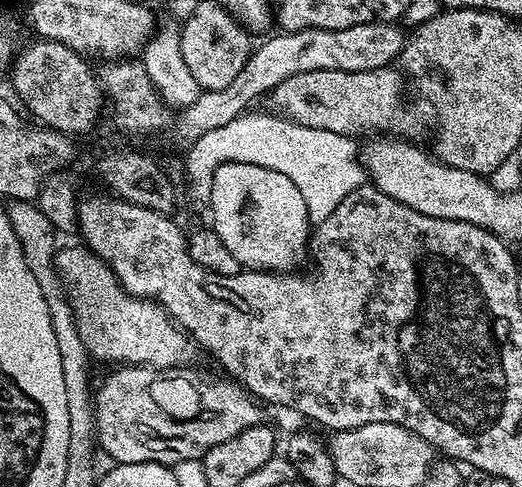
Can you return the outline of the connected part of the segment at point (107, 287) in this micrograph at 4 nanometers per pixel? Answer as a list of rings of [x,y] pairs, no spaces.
[[[86,246],[78,247],[60,247],[54,264],[71,301],[72,314],[88,357],[108,360],[111,366],[142,366],[156,370],[190,365],[197,345],[167,311],[153,300],[129,295],[100,256]]]

